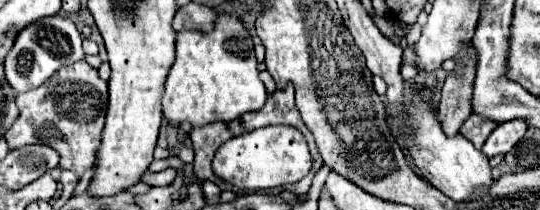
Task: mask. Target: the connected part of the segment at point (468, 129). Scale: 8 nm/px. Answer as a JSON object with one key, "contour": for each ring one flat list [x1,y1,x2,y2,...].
{"contour":[[471,114,465,124,461,126,461,134,473,142,473,146,479,150,483,142,489,138,489,134,495,130,497,124,491,124,491,120,483,120,483,116]]}

